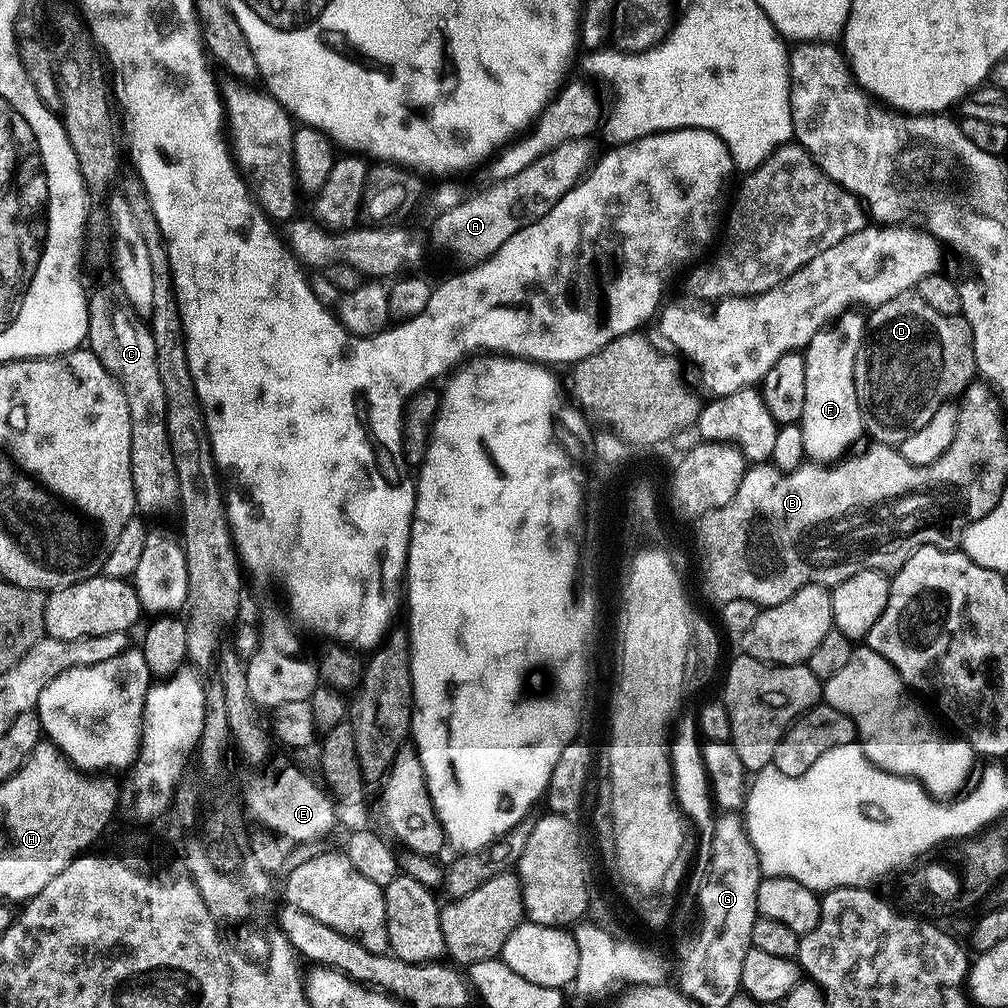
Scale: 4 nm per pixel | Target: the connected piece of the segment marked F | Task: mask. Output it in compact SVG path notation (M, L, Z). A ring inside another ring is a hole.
M856 310L845 312L830 327L819 332L802 352L806 366L806 402L802 405L802 418L798 422L800 444L805 457L820 466L839 461L843 457L840 455L859 436L865 435L858 394L854 390L854 374L866 323L865 317L858 313Z

